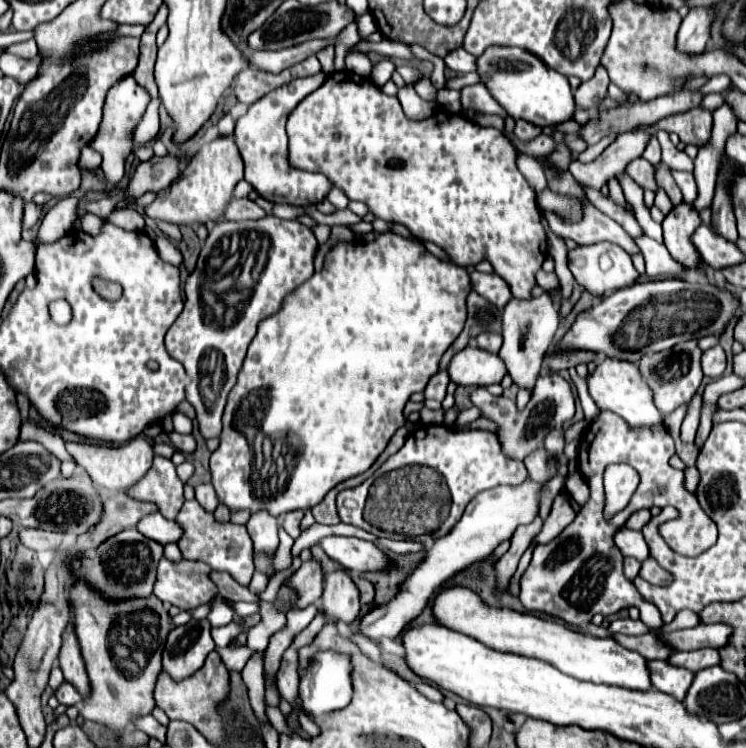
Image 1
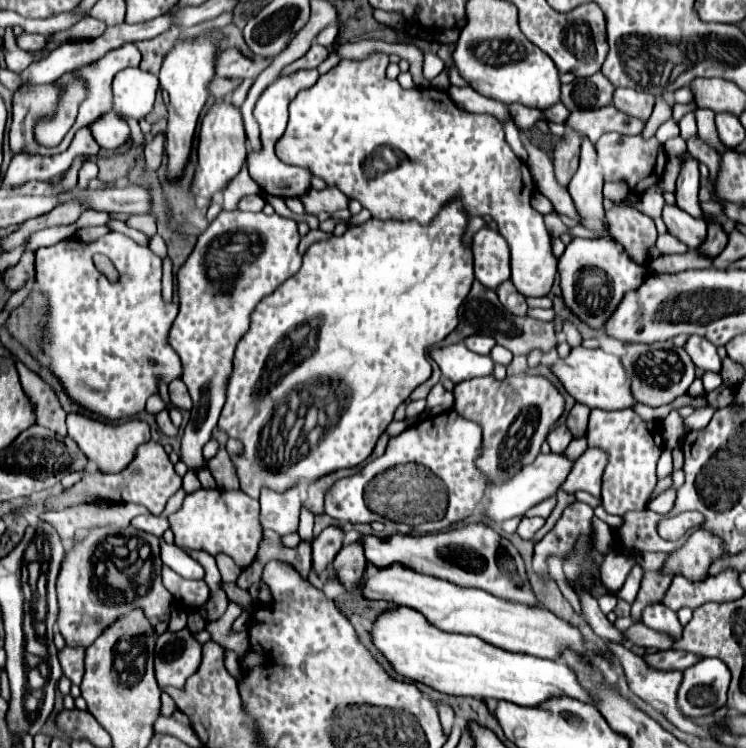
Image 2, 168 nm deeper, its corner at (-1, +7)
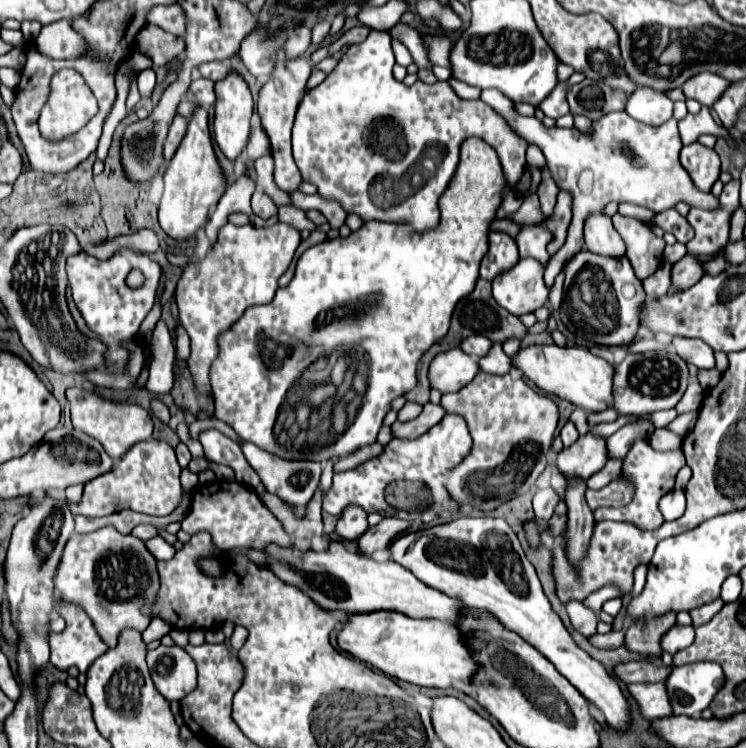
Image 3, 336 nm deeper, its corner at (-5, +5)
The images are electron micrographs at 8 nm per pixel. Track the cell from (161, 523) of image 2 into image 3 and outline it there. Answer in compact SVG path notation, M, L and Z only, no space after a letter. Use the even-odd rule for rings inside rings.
M137 525L137 527L131 531L131 535L135 535L137 539L147 541L147 539L151 539L151 537L157 535L157 529L155 529L153 525Z

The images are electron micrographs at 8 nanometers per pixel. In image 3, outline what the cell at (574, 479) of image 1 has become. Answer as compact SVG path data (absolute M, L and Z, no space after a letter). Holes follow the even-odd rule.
M619 475L615 481L611 481L607 487L593 491L587 489L587 503L591 509L597 507L623 507L633 501L633 483L625 479L625 475Z

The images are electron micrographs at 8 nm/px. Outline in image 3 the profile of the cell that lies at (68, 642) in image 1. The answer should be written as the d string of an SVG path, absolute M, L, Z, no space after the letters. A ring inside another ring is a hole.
M109 525L91 533L73 533L69 537L53 583L55 593L61 595L61 599L79 603L93 619L101 639L107 641L109 647L115 647L123 629L135 629L139 633L147 629L149 617L139 609L155 599L159 575L155 557L145 549L145 543L133 535L121 535Z

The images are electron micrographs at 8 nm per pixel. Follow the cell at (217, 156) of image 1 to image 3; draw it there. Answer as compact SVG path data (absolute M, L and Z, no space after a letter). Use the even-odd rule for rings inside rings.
M231 69L229 75L225 75L225 79L219 79L215 83L215 95L217 95L215 119L213 119L215 141L229 159L237 159L249 141L249 121L253 115L253 97L249 85L235 69Z

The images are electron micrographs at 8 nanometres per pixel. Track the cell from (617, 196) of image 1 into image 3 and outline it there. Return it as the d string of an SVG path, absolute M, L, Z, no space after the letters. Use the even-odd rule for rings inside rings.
M615 213L611 221L627 245L627 259L631 261L637 279L643 281L653 275L663 263L665 241L633 217L623 217Z

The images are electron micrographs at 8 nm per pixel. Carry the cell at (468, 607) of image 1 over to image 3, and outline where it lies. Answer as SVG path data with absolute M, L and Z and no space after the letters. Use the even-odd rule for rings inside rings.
M331 539L325 551L305 551L301 555L295 553L293 547L277 547L275 543L271 543L269 547L265 547L265 555L267 555L267 563L265 567L273 571L273 575L277 575L277 579L305 591L305 595L309 595L309 599L313 599L319 607L325 607L329 611L335 609L347 609L351 613L371 613L371 611L401 611L409 617L435 617L441 619L445 623L457 623L459 621L459 609L463 607L463 603L459 599L447 597L441 591L435 591L433 587L421 583L411 571L407 571L405 567L401 567L395 561L375 561L367 555L361 555L357 551L349 551L343 541Z

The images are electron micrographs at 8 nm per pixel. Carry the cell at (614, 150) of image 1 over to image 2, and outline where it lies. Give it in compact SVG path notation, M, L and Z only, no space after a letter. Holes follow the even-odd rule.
M587 139L581 145L579 169L569 183L569 193L575 201L577 211L585 217L585 227L601 231L601 217L603 217L603 179L601 167L597 167L597 151Z

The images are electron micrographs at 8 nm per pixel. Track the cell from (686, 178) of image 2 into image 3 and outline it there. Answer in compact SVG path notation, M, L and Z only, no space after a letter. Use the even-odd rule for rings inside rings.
M691 143L681 149L681 165L701 191L709 191L719 177L719 155L701 143Z

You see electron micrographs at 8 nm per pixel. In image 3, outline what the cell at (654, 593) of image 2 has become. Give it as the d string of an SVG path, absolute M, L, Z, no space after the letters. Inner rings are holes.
M665 613L661 617L647 619L647 621L635 621L625 629L623 647L645 659L659 659L663 653L661 637L673 625L675 625L675 613L673 615Z

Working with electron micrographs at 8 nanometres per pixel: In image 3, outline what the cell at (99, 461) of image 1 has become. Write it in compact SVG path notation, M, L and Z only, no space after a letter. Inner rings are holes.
M69 387L65 393L67 393L67 401L71 405L73 427L81 429L89 437L97 439L113 459L119 459L129 447L133 447L133 443L151 439L153 421L151 421L149 411L145 411L143 407L139 407L135 403L115 403L111 399L99 397L97 393L81 391L77 387Z

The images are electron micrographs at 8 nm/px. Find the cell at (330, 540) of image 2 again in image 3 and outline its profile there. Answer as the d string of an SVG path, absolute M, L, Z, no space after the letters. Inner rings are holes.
M353 505L353 507L345 507L345 511L341 513L339 517L339 523L337 523L337 529L335 533L341 537L341 539L357 539L359 535L363 535L367 531L367 513L361 511L361 507Z

